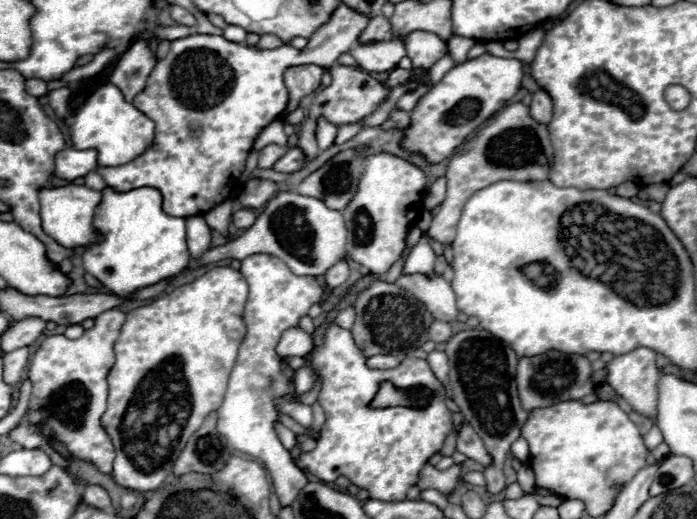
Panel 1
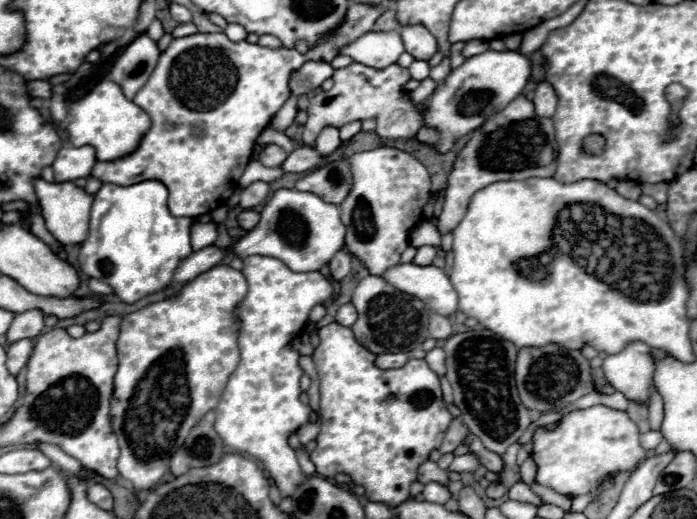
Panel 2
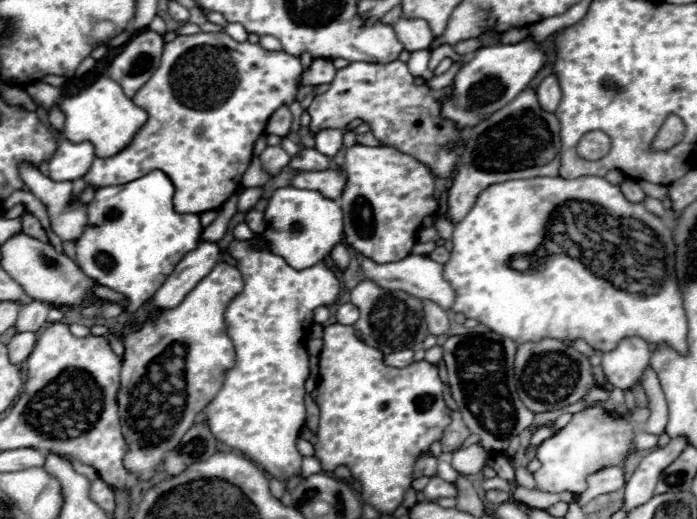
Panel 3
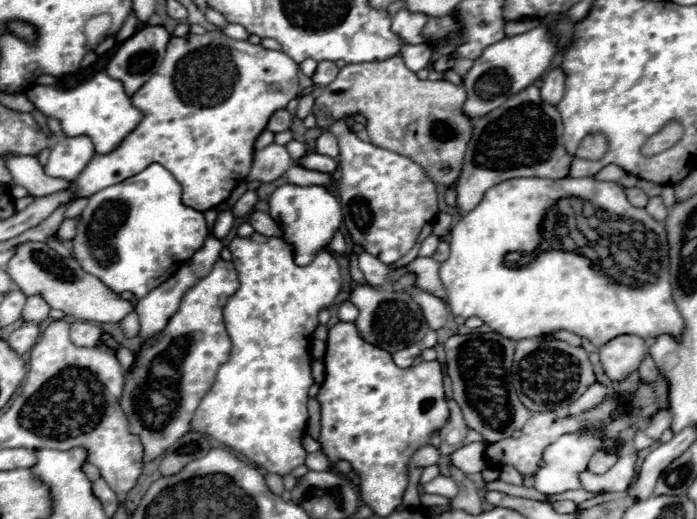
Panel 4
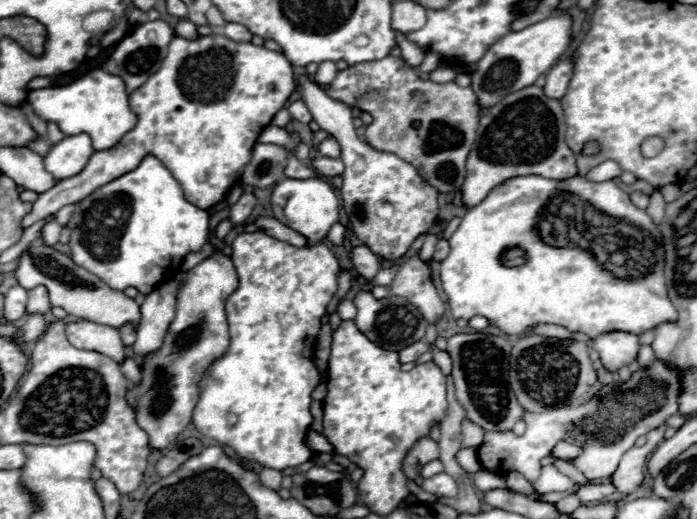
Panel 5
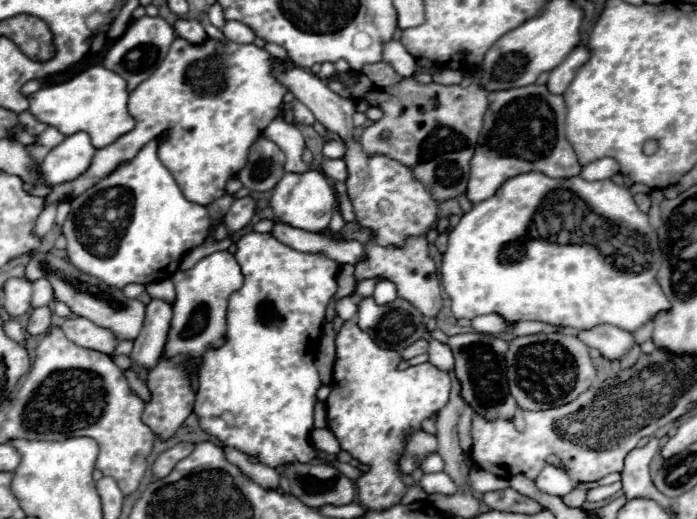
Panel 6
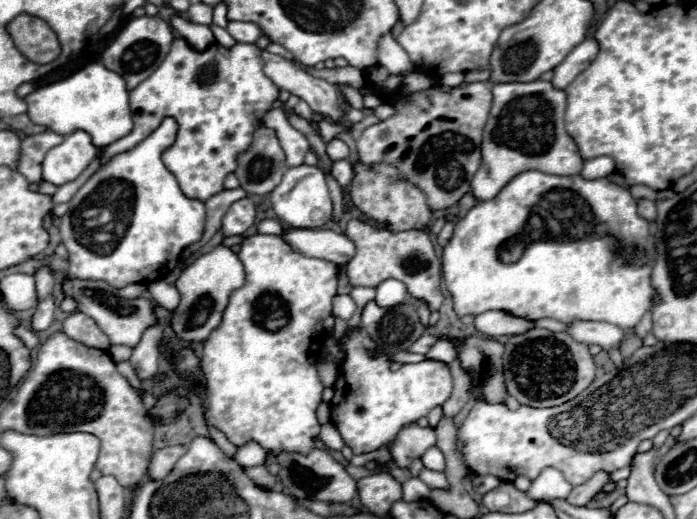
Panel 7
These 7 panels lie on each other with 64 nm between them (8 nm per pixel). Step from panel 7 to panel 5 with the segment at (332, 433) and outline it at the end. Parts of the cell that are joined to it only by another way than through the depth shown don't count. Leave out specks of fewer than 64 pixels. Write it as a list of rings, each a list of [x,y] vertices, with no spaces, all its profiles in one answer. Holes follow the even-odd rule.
[[[314,430],[308,432],[308,448],[310,448],[312,452],[334,454],[334,448],[332,448],[332,444],[328,442],[328,438],[326,438],[324,434],[320,434],[320,432],[314,432]]]

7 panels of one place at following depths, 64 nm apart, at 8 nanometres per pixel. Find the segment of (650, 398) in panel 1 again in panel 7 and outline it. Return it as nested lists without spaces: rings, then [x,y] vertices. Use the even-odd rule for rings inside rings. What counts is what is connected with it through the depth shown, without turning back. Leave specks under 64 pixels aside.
[[[576,320],[576,324],[568,324],[566,332],[582,344],[602,346],[602,350],[610,350],[614,346],[620,346],[620,342],[624,338],[624,330],[620,330],[618,326],[608,324],[608,322]]]

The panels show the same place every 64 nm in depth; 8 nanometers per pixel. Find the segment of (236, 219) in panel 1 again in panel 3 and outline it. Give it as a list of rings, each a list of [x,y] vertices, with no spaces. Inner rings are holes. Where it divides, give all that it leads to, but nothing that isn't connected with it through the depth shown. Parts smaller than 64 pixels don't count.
[[[250,210],[246,214],[246,224],[250,226],[250,230],[254,234],[262,234],[264,228],[266,228],[266,220],[264,220],[264,212],[258,212],[258,210]]]

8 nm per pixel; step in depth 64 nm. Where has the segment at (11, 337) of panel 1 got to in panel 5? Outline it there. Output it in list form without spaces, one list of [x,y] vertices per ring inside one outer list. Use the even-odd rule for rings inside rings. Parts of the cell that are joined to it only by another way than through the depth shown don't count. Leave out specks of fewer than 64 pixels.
[[[36,286],[32,288],[30,292],[30,300],[28,300],[28,314],[46,314],[50,310],[50,304],[48,304],[48,290],[44,286]]]

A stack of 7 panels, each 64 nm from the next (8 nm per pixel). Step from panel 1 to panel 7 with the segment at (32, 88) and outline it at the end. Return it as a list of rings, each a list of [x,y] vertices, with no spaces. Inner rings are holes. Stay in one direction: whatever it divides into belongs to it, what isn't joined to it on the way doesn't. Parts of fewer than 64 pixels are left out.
[[[90,62],[60,82],[38,86],[24,98],[24,102],[28,104],[26,114],[34,124],[46,126],[62,136],[68,136],[74,130],[84,130],[94,138],[92,142],[98,148],[120,140],[132,130],[132,114],[128,108],[128,90],[124,78],[104,68],[102,62]]]

